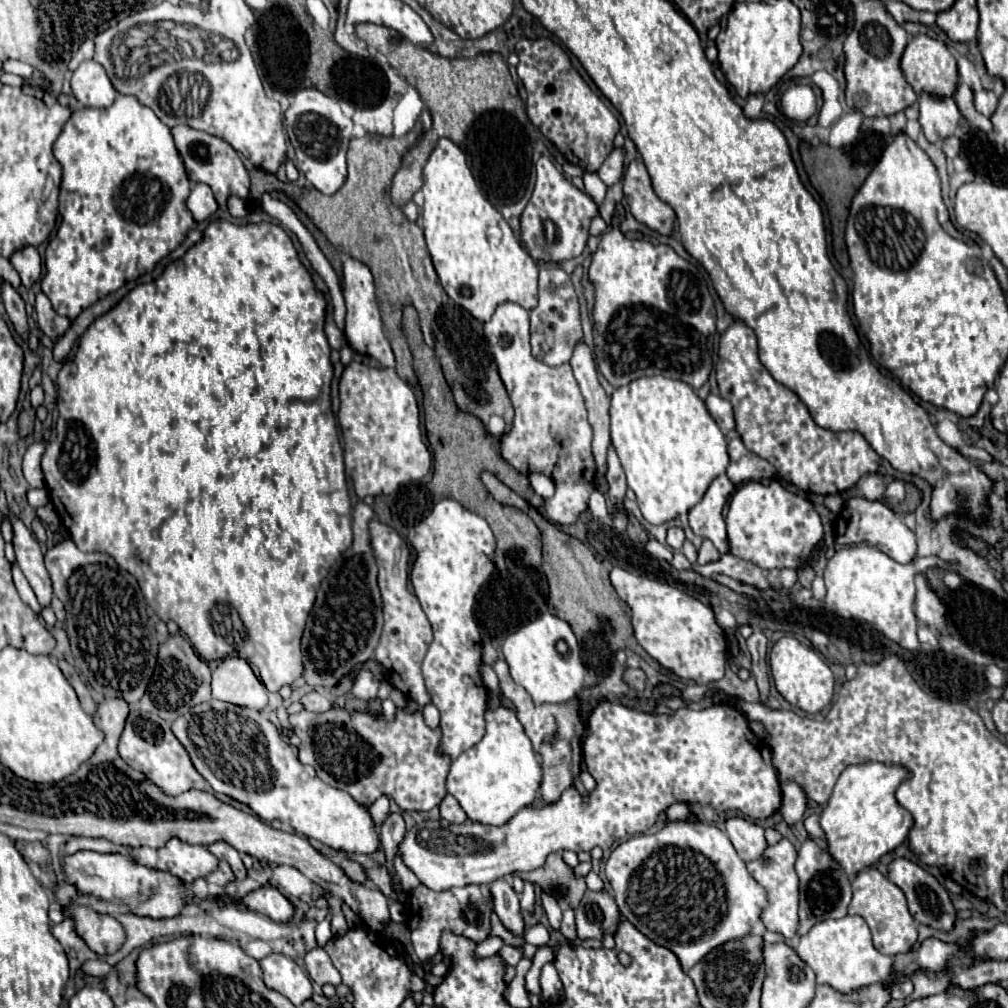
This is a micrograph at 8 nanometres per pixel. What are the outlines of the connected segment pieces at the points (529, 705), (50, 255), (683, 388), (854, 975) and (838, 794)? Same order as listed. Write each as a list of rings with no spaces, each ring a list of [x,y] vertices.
[[[499,659],[493,665],[493,669],[501,681],[503,695],[515,705],[517,717],[519,717],[527,737],[531,739],[535,753],[541,757],[541,767],[543,767],[541,799],[543,799],[543,803],[553,803],[559,799],[561,791],[565,791],[567,787],[573,785],[573,777],[581,771],[581,737],[583,737],[585,725],[579,719],[579,703],[569,701],[563,705],[547,705],[547,703],[535,705],[531,701],[531,697],[527,695],[527,691],[511,679],[509,667],[503,659]]]
[[[119,95],[107,109],[73,111],[53,145],[53,153],[63,167],[59,191],[59,213],[63,221],[45,249],[41,291],[49,297],[57,315],[75,319],[97,299],[151,273],[163,257],[181,245],[187,233],[195,227],[193,215],[185,205],[191,183],[169,127],[163,125],[149,107],[127,95]]]
[[[663,375],[635,379],[633,383],[613,391],[609,413],[611,441],[621,459],[627,485],[635,491],[637,505],[651,525],[667,523],[687,513],[693,505],[697,505],[703,499],[709,483],[717,475],[723,475],[729,465],[725,435],[721,433],[715,419],[709,415],[703,399],[699,399],[697,393],[679,379],[669,379]]]
[[[845,915],[841,919],[825,919],[813,925],[797,943],[799,957],[815,971],[817,983],[827,983],[841,993],[853,993],[861,987],[885,981],[885,963],[891,957],[879,953],[871,943],[871,931],[863,917]]]
[[[877,761],[849,765],[841,773],[831,799],[823,809],[821,827],[829,841],[827,851],[841,863],[851,879],[907,839],[909,829],[913,827],[913,817],[897,803],[895,791],[909,777],[911,771],[907,767]]]

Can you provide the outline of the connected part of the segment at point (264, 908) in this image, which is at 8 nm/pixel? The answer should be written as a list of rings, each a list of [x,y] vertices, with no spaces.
[[[275,887],[255,889],[241,897],[239,901],[257,913],[269,915],[275,921],[289,921],[293,915],[293,905]]]

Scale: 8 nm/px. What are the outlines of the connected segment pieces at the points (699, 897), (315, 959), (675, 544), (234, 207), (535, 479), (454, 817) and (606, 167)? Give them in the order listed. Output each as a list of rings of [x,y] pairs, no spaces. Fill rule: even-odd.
[[[671,821],[657,833],[635,835],[613,849],[605,865],[605,875],[611,883],[621,915],[647,939],[673,951],[685,971],[699,963],[709,951],[749,935],[767,903],[765,889],[747,873],[745,861],[733,851],[725,831],[709,823]]]
[[[315,947],[305,955],[305,969],[307,969],[311,981],[315,981],[319,985],[325,985],[325,983],[339,985],[341,983],[339,971],[333,967],[329,955],[321,947]]]
[[[669,527],[667,529],[667,545],[671,549],[679,549],[685,541],[685,531],[681,527]]]
[[[229,197],[229,213],[233,217],[247,217],[249,215],[249,207],[247,201],[239,199],[239,197]]]
[[[531,473],[529,475],[529,481],[531,481],[531,487],[535,489],[537,495],[541,495],[543,499],[551,497],[555,493],[555,487],[553,487],[553,481],[547,479],[545,475],[539,475],[539,473]]]
[[[447,795],[447,797],[441,801],[439,809],[441,809],[441,817],[447,819],[449,823],[465,823],[465,821],[467,821],[465,811],[463,811],[461,805],[457,803],[457,799],[453,799],[453,795]]]
[[[613,149],[609,159],[605,159],[605,163],[599,169],[599,177],[605,185],[613,185],[623,177],[623,159],[625,159],[625,149]]]

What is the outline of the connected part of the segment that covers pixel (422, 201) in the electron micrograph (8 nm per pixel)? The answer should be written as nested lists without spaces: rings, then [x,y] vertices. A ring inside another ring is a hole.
[[[439,139],[439,143],[437,143],[437,147],[433,149],[433,153],[431,153],[431,157],[429,157],[429,161],[427,161],[427,165],[425,165],[425,169],[423,169],[423,187],[414,195],[413,203],[419,207],[419,217],[417,217],[417,221],[410,221],[417,223],[423,229],[425,241],[427,244],[427,249],[429,249],[429,255],[431,255],[431,259],[433,259],[433,265],[435,271],[437,271],[437,275],[439,275],[439,281],[441,281],[441,285],[443,285],[443,289],[447,291],[447,295],[457,303],[457,305],[461,305],[463,309],[467,309],[477,321],[481,321],[481,323],[485,323],[485,321],[489,321],[491,319],[491,315],[493,315],[493,311],[501,305],[501,303],[517,303],[517,305],[521,305],[521,307],[525,307],[527,311],[531,311],[533,307],[537,307],[538,304],[538,266],[531,257],[529,257],[529,253],[519,245],[519,241],[517,241],[517,237],[513,235],[513,231],[511,231],[511,227],[509,227],[509,223],[501,217],[501,213],[498,209],[487,199],[487,195],[483,193],[483,189],[481,187],[477,187],[477,183],[475,183],[475,179],[473,179],[473,175],[471,175],[471,171],[469,171],[469,167],[467,167],[467,163],[465,163],[465,155],[463,155],[463,151],[453,143],[453,141],[449,141],[449,139]]]

